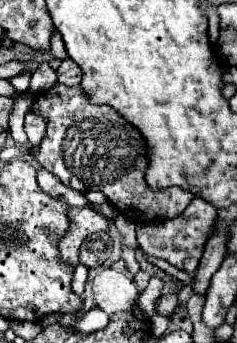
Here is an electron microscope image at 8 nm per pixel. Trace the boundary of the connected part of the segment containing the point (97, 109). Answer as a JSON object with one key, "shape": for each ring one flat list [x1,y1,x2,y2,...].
{"shape":[[58,83,36,97,34,109,46,119,46,137,40,143,36,161,42,169,56,175,64,185,76,191,102,191,128,219,172,219,190,205,192,193,180,187,150,189,146,185,148,147,142,133,132,127,114,107,96,105,80,85,66,87]]}

